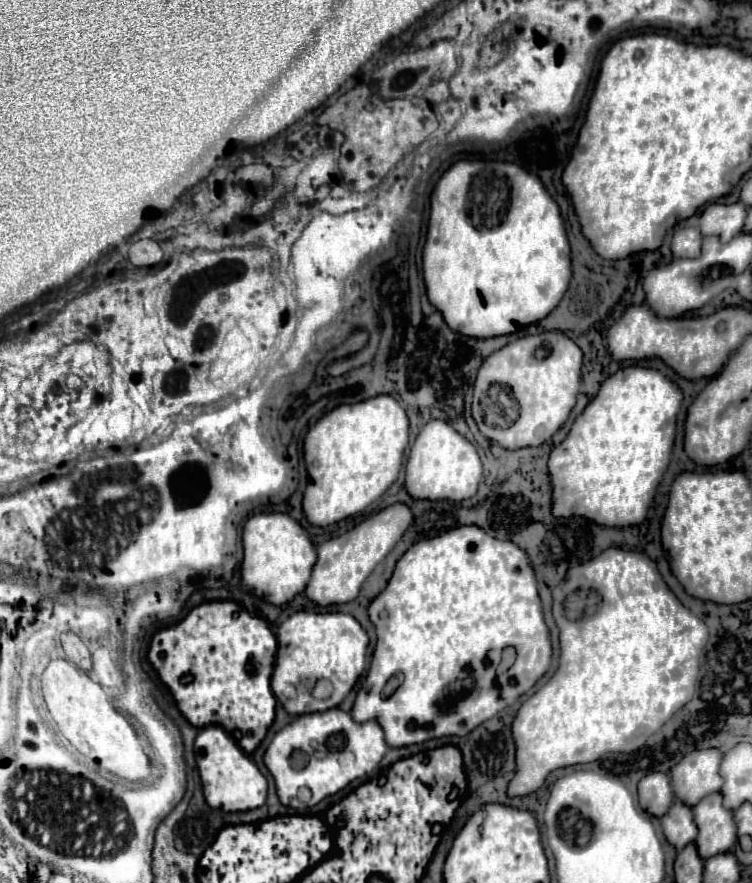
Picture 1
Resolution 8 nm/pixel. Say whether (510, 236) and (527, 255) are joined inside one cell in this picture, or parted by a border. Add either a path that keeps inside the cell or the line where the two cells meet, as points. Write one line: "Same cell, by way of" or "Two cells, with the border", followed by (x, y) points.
Same cell, by way of (516, 247)

